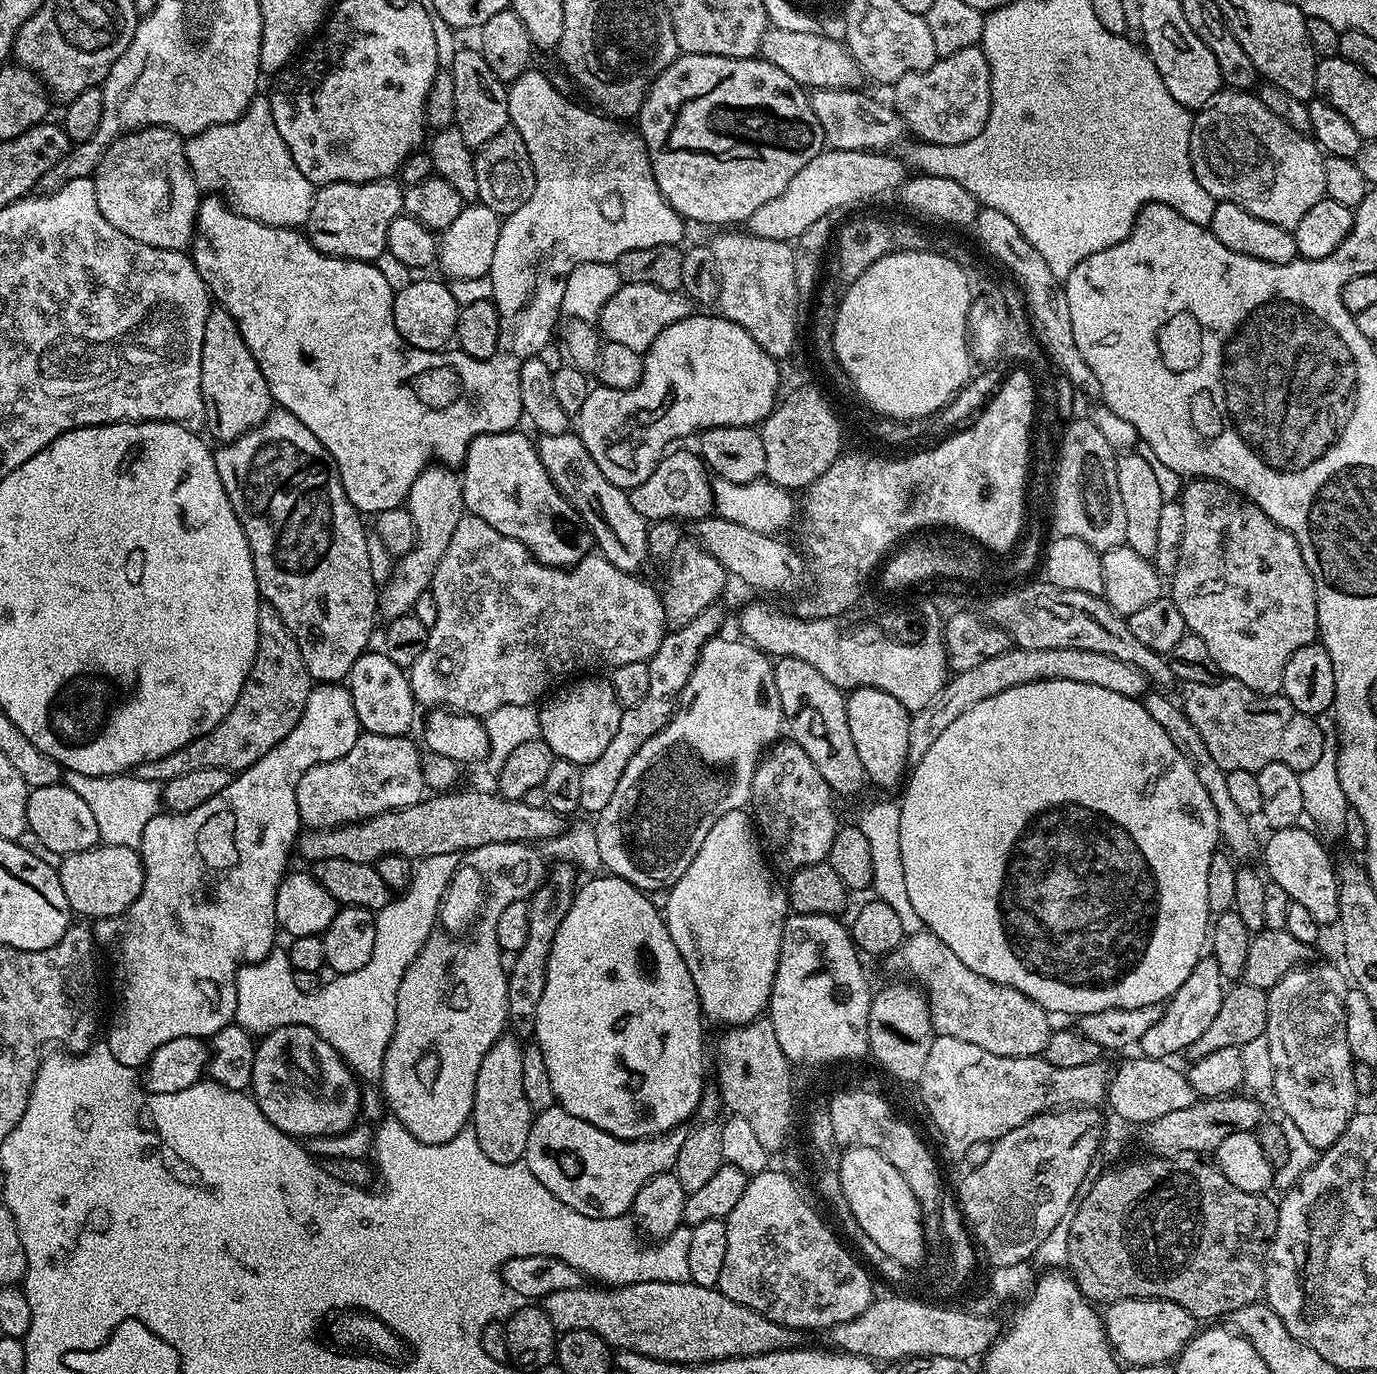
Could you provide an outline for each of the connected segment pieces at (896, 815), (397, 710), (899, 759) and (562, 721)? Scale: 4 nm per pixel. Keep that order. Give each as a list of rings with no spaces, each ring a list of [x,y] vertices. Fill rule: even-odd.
[[[894,799],[880,800],[877,804],[872,804],[858,819],[858,827],[862,834],[866,834],[866,842],[870,842],[870,858],[874,862],[874,878],[872,879],[871,891],[886,906],[898,914],[898,919],[902,921],[905,933],[925,931],[922,918],[918,918],[918,913],[914,910],[914,905],[910,903],[910,897],[906,894],[906,874],[902,870],[902,850],[900,849],[900,805]]]
[[[365,651],[354,662],[352,672],[346,681],[346,687],[352,693],[354,710],[359,727],[364,732],[373,732],[379,736],[403,736],[409,730],[412,719],[416,716],[418,705],[412,695],[412,682],[405,669],[394,666],[383,651]]]
[[[853,688],[847,693],[846,699],[850,735],[858,749],[858,758],[862,758],[865,777],[880,788],[899,789],[910,768],[908,751],[912,716],[908,708],[902,706],[898,698],[873,688]]]
[[[584,680],[560,691],[556,698],[550,699],[544,708],[541,707],[540,736],[555,757],[583,766],[598,758],[609,746],[618,730],[622,712],[611,683]]]

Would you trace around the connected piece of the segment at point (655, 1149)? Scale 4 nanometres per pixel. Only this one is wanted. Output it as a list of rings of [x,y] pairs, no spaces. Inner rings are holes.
[[[559,1106],[535,1113],[530,1126],[530,1138],[526,1142],[523,1163],[529,1170],[566,1206],[578,1210],[578,1214],[586,1214],[590,1218],[614,1218],[623,1216],[629,1211],[642,1186],[663,1172],[671,1172],[678,1162],[678,1150],[682,1150],[682,1142],[686,1142],[689,1129],[681,1126],[662,1132],[658,1136],[647,1136],[645,1140],[623,1140],[617,1136],[606,1134],[606,1130],[598,1130],[590,1122],[582,1118],[574,1118],[565,1108]]]

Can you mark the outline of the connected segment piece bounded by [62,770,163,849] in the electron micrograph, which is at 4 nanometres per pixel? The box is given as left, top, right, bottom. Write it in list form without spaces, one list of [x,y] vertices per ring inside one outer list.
[[[66,770],[63,783],[83,798],[97,819],[100,839],[103,843],[114,846],[126,846],[137,849],[141,842],[142,831],[146,822],[157,815],[162,808],[163,787],[157,780],[140,779],[135,774],[119,776],[96,776],[79,774]]]

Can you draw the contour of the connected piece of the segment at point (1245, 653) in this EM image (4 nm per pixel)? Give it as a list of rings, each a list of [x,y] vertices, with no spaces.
[[[1192,478],[1187,481],[1184,492],[1188,495],[1186,499],[1186,511],[1188,513],[1188,528],[1182,533],[1182,546],[1180,547],[1180,557],[1176,572],[1170,578],[1172,592],[1170,598],[1174,606],[1178,606],[1178,614],[1182,614],[1184,627],[1191,635],[1202,638],[1206,646],[1210,649],[1210,654],[1214,657],[1214,662],[1218,662],[1221,673],[1225,677],[1242,682],[1250,686],[1250,690],[1261,692],[1267,696],[1275,696],[1282,689],[1282,674],[1286,674],[1286,662],[1290,662],[1290,654],[1302,646],[1313,643],[1318,636],[1318,625],[1316,622],[1316,583],[1302,558],[1302,550],[1298,542],[1282,526],[1278,526],[1260,509],[1260,507],[1249,500],[1246,496],[1241,496],[1235,488],[1228,487],[1221,480],[1205,480],[1203,478]]]

